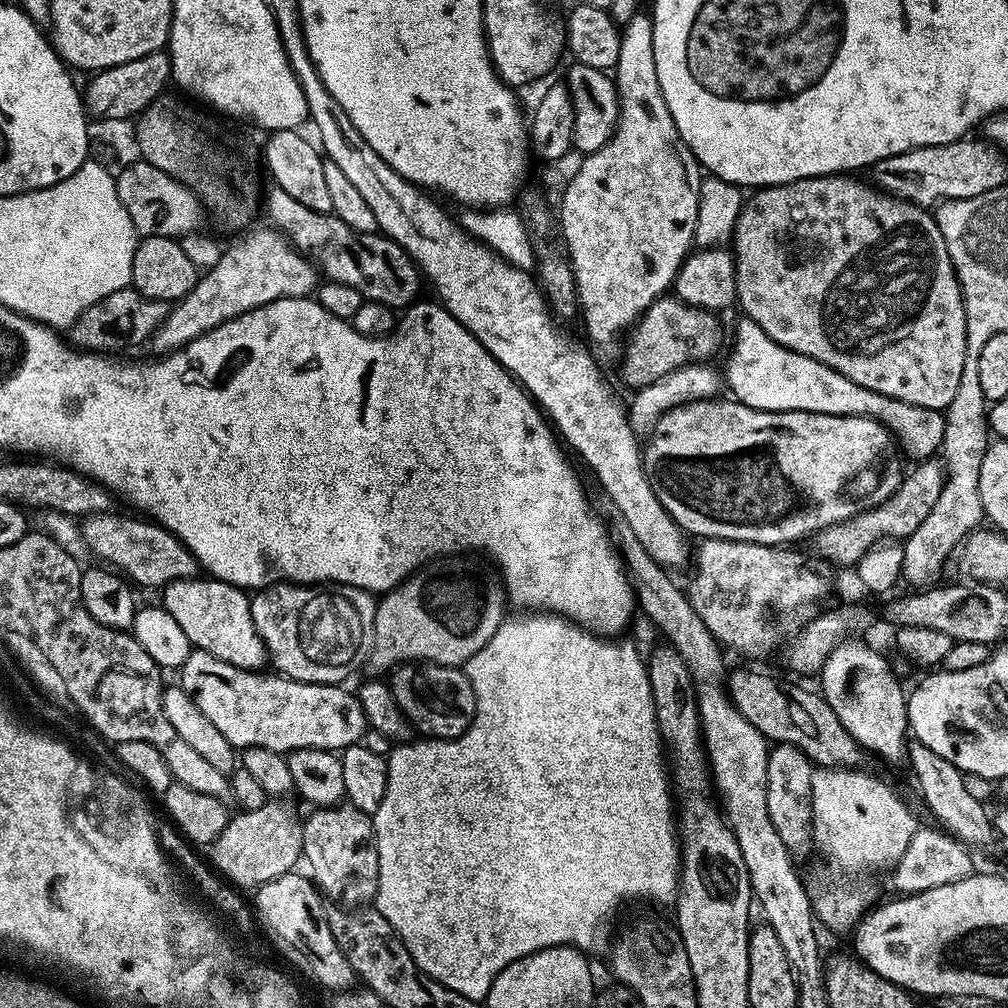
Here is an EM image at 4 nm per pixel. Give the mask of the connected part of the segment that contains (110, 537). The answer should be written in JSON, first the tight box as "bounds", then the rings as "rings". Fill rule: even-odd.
{"bounds":[79,510,197,590],"rings":[[[114,510],[93,512],[79,521],[85,549],[119,570],[133,585],[162,590],[175,580],[191,580],[197,575],[194,554],[170,530],[147,518],[118,516]],[[140,519],[140,520],[135,520]]]}

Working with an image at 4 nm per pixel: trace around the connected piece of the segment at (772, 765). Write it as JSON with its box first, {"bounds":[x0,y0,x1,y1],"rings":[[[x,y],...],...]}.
{"bounds":[766,744,813,853],"rings":[[[776,744],[768,754],[766,778],[766,806],[770,810],[770,822],[788,847],[789,853],[812,852],[812,773],[813,765],[807,756],[792,744]]]}

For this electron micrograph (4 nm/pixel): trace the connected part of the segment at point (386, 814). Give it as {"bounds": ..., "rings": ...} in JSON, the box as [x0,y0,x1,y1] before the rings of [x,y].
{"bounds":[371,610,682,1002],"rings":[[[536,610],[531,614],[520,614],[517,620],[505,619],[503,625],[494,634],[494,638],[490,638],[490,642],[486,642],[486,646],[482,646],[482,650],[478,650],[478,654],[471,656],[466,665],[468,681],[470,686],[474,686],[476,695],[476,717],[472,719],[469,728],[461,736],[455,736],[452,740],[416,738],[411,742],[400,742],[393,747],[396,749],[392,753],[387,753],[388,777],[386,778],[385,797],[382,798],[377,812],[371,815],[372,830],[376,833],[376,845],[378,846],[378,890],[374,907],[382,914],[382,918],[386,918],[390,922],[390,926],[394,926],[394,930],[402,938],[406,950],[410,950],[410,954],[421,972],[425,972],[430,978],[442,982],[442,986],[446,986],[466,998],[481,1002],[487,1001],[488,991],[494,978],[498,978],[498,974],[502,974],[502,970],[506,970],[506,966],[543,948],[571,944],[573,948],[578,948],[585,954],[593,954],[592,952],[598,951],[599,948],[607,949],[610,937],[613,935],[612,919],[615,918],[616,911],[623,904],[628,904],[631,900],[653,900],[656,904],[671,905],[680,891],[682,845],[678,835],[678,820],[674,815],[674,792],[670,787],[670,768],[666,763],[665,749],[661,747],[660,723],[656,720],[656,703],[650,690],[648,666],[645,657],[643,655],[640,657],[639,650],[630,641],[620,639],[624,638],[605,638],[603,635],[589,630],[585,625],[568,619],[563,614],[545,614],[543,611]]]}

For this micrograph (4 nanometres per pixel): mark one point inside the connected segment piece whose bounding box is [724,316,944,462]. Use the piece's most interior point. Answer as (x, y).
(763, 374)

